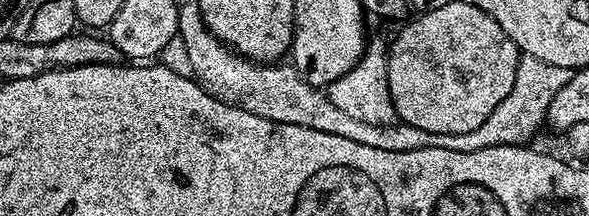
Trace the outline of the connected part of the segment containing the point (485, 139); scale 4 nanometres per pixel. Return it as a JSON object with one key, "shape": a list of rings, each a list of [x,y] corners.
{"shape":[[[522,54],[519,69],[515,69],[515,85],[511,85],[511,93],[507,93],[507,97],[495,105],[495,113],[491,113],[491,117],[487,117],[479,129],[471,129],[468,138],[472,149],[528,144],[529,138],[543,127],[547,109],[551,101],[555,101],[555,93],[559,93],[559,89],[563,89],[572,76],[570,68],[547,65],[547,61],[539,61],[539,57]]]}

